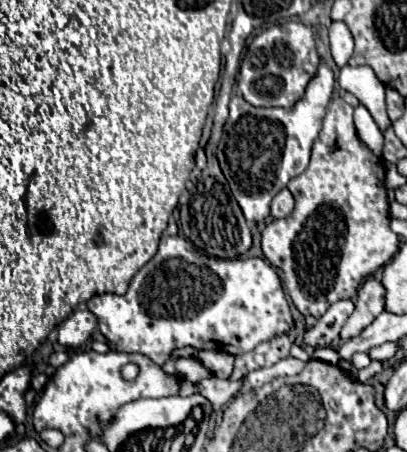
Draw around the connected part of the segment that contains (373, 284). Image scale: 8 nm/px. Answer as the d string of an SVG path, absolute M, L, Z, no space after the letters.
M373 276L363 282L357 294L355 312L349 316L341 330L341 340L349 340L361 334L385 310L385 292L385 286Z

